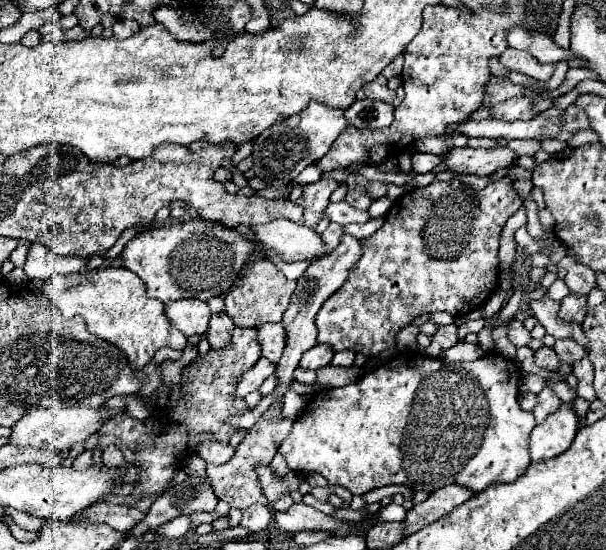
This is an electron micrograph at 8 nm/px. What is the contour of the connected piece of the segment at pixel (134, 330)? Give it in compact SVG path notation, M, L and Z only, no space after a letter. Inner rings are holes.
M97 268L87 272L87 282L83 284L59 290L47 288L45 284L37 290L49 294L65 318L71 318L75 314L83 316L89 332L121 348L135 370L141 370L147 362L151 362L159 348L183 350L188 344L188 338L171 326L171 322L167 322L163 302L147 298L143 280L139 280L139 276L127 268Z

